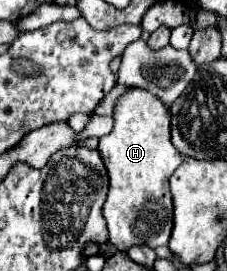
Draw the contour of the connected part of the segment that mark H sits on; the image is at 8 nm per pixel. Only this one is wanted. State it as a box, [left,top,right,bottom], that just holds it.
[99,89,183,255]

